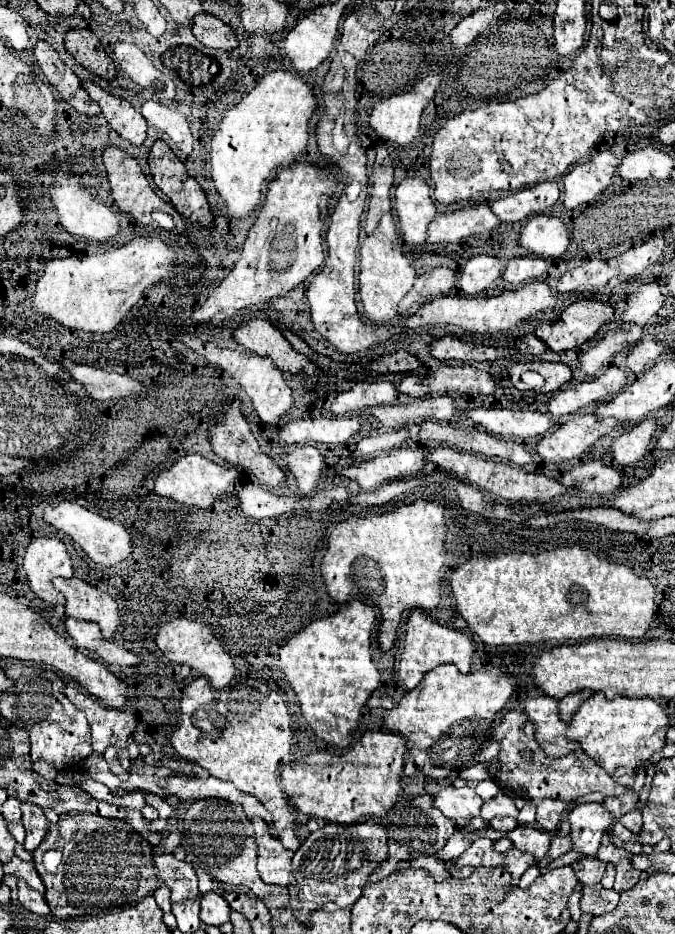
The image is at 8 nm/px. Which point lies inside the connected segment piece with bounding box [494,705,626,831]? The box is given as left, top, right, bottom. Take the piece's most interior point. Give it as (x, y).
(553, 784)

